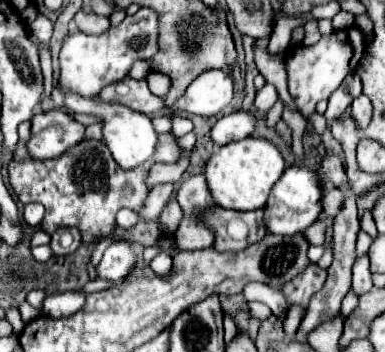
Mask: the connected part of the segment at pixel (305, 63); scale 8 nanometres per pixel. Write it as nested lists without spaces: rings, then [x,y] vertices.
[[[349,27],[333,31],[331,35],[323,35],[315,45],[301,47],[299,53],[287,55],[287,77],[289,77],[289,93],[295,99],[297,107],[303,115],[311,115],[315,105],[321,99],[329,99],[331,93],[343,83],[343,79],[357,69],[359,59],[365,53],[365,37],[359,27]]]

